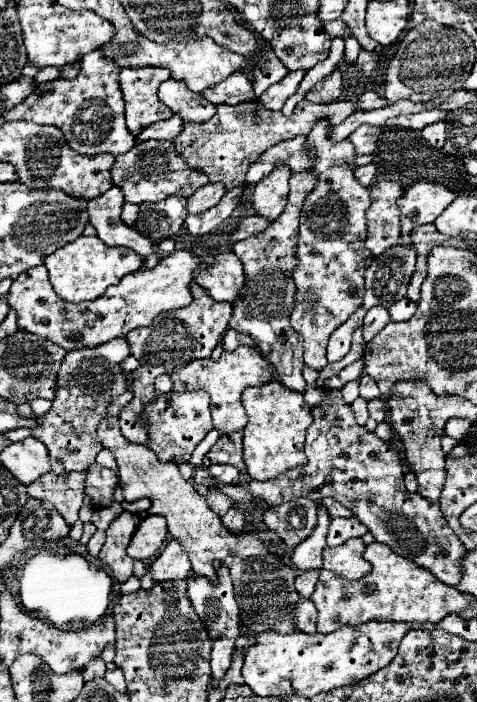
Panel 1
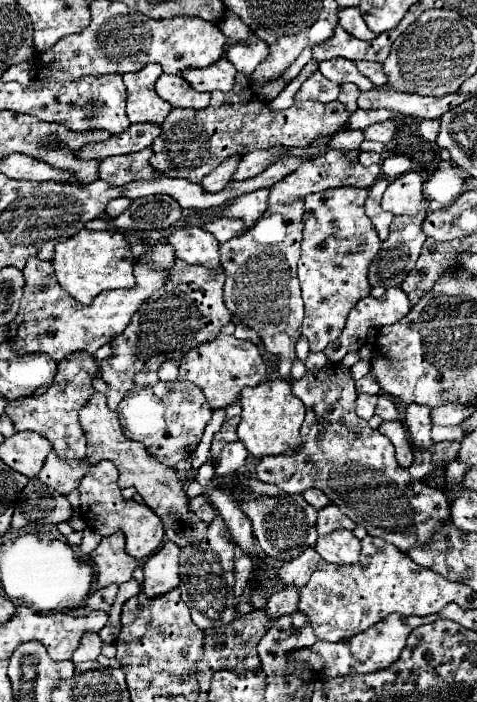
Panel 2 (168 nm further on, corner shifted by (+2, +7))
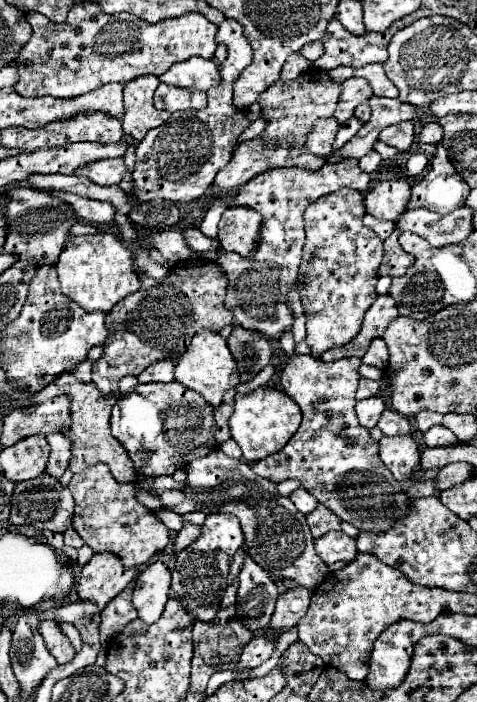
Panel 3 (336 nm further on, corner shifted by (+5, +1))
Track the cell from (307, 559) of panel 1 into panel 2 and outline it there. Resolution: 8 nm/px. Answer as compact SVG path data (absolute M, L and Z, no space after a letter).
M305 548L297 558L283 562L279 568L279 576L283 580L283 584L293 584L297 588L305 586L309 582L309 576L313 574L313 570L317 568L317 564L321 562L321 556L317 554L315 548Z

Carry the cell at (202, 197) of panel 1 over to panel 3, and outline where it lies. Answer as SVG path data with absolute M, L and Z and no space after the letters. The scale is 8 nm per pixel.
M312 68L304 74L300 74L300 78L294 78L290 82L282 82L282 80L274 82L258 98L262 116L266 118L264 134L260 134L236 148L228 166L224 166L224 170L220 170L216 174L212 192L220 192L220 190L226 192L226 190L238 188L238 186L246 184L248 180L252 180L254 176L268 172L272 168L298 166L304 170L320 170L326 164L326 158L304 150L304 142L318 118L332 116L332 112L338 104L340 92L342 92L342 84L332 82L332 78L328 78L328 72L322 72L318 68Z

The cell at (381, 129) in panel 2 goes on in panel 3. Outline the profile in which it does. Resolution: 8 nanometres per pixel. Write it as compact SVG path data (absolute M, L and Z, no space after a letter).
M400 122L394 126L388 126L380 132L380 140L388 146L394 146L398 150L408 150L414 140L414 124L412 122Z

